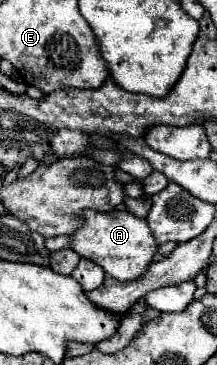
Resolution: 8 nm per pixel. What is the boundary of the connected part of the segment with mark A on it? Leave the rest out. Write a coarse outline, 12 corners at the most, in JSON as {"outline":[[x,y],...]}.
{"outline":[[128,210],[82,212],[70,248],[120,282],[148,272],[158,242]]}

